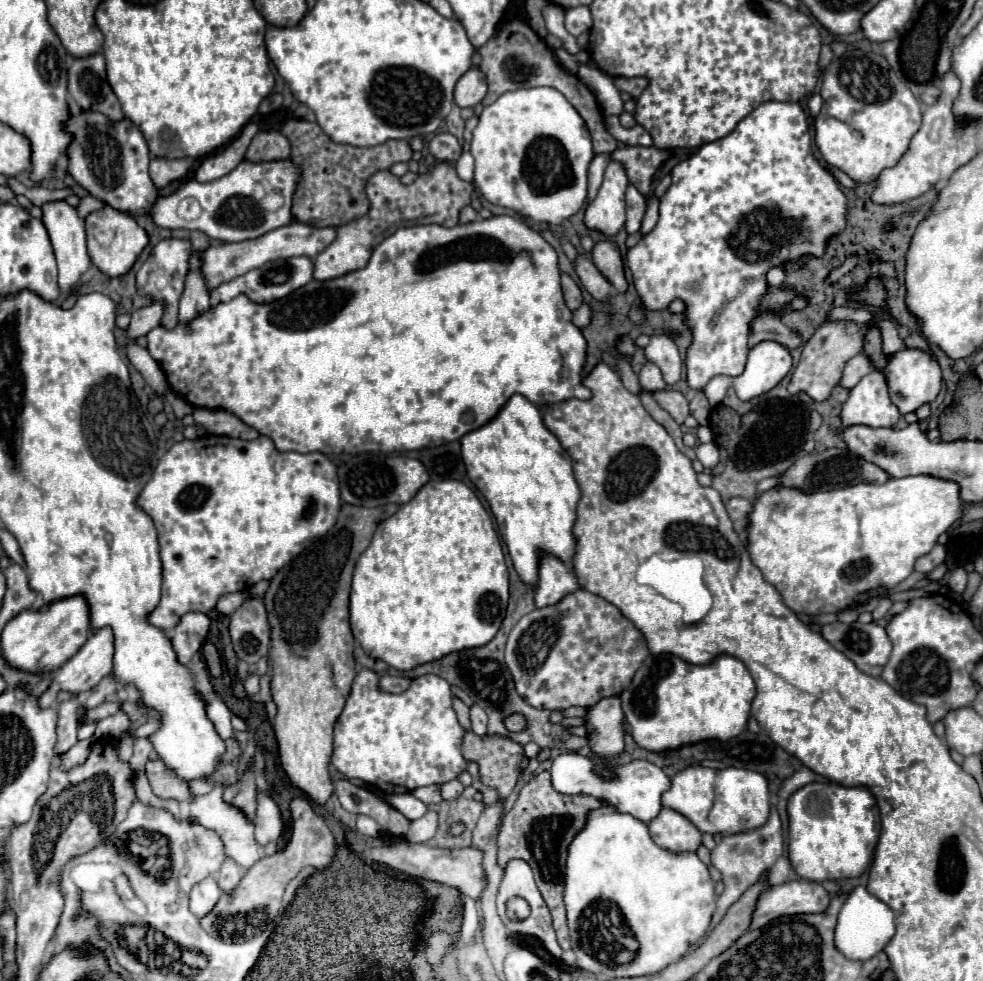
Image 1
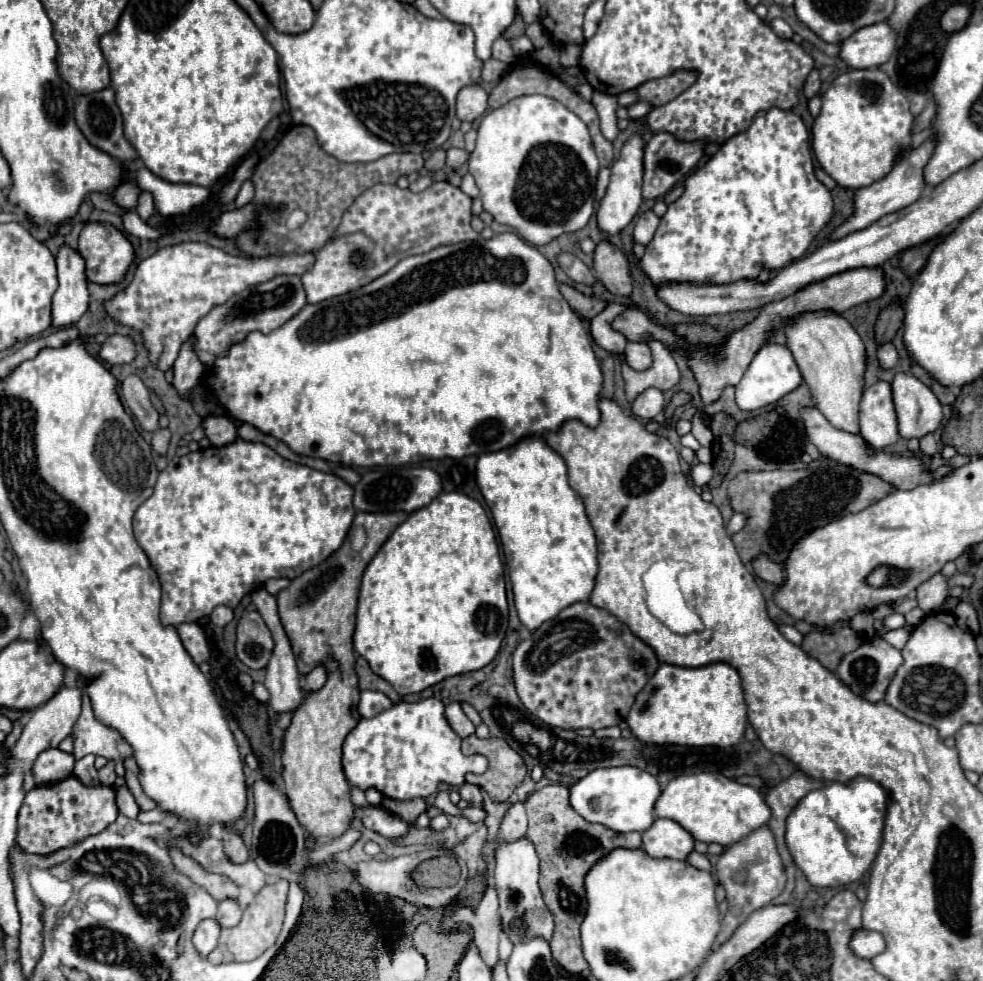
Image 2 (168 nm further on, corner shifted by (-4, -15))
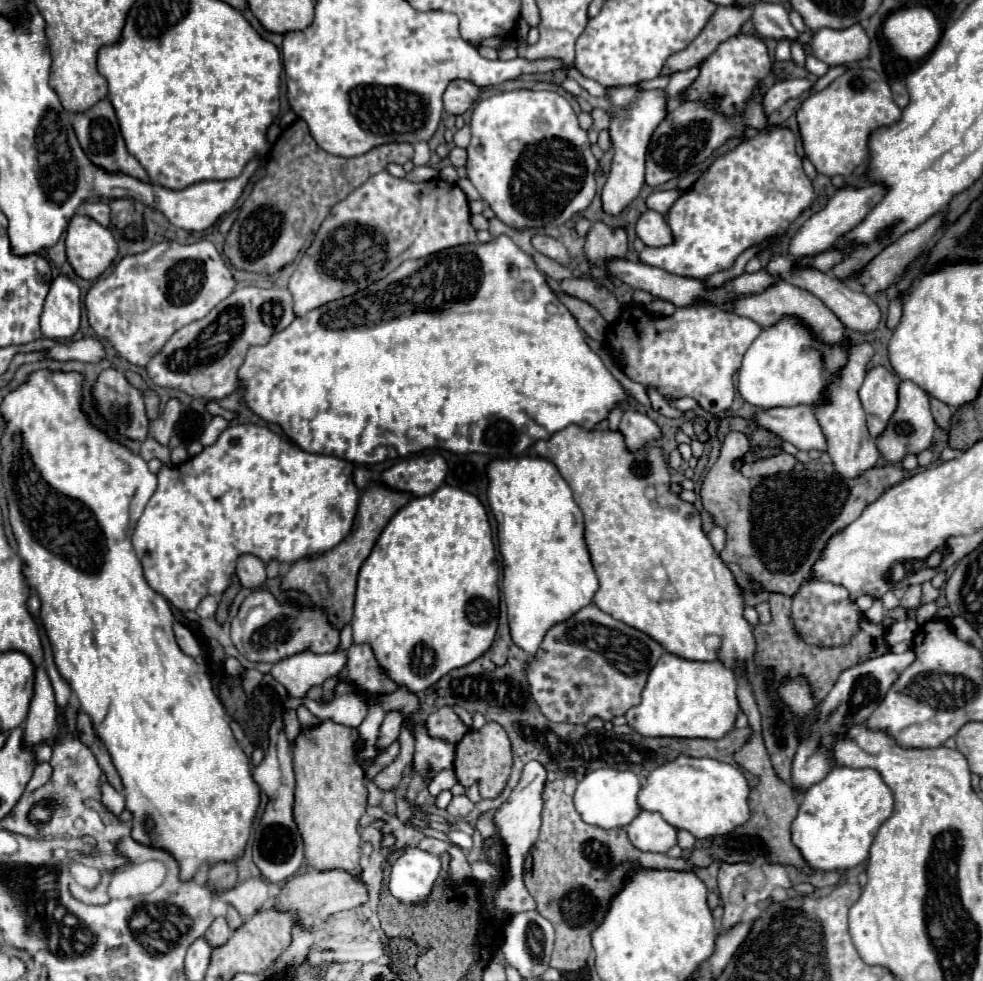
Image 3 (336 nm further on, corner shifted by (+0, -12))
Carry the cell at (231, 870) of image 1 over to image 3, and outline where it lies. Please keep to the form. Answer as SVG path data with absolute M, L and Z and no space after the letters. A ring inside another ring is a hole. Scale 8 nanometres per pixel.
M220 916L220 918L216 918L214 922L212 922L212 926L208 928L208 932L204 934L204 940L212 946L212 948L218 948L218 946L224 946L226 942L228 942L228 938L230 938L230 928L228 928L228 924L226 924L226 918L224 916Z

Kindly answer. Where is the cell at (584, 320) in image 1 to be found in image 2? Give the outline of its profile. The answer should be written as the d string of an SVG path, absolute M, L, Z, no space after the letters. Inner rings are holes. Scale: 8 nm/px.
M610 303L608 307L604 307L602 313L598 313L592 321L590 321L590 333L592 339L598 347L602 347L608 353L624 353L626 347L626 339L622 333L612 329L612 321L626 309L626 305L618 305L618 303Z

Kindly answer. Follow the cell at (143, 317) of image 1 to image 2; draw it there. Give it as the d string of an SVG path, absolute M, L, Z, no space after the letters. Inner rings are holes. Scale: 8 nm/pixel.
M110 335L100 349L100 359L110 365L124 365L134 361L134 357L136 343L130 335Z

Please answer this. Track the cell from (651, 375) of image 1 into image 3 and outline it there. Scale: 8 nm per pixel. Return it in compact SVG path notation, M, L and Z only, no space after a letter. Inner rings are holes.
M632 408L622 414L618 430L624 436L626 448L630 452L636 452L636 450L644 448L646 444L650 444L662 436L660 428L646 414L632 410Z

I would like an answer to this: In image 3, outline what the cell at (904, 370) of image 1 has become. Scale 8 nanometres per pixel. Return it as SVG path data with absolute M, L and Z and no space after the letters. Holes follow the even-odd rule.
M906 380L906 382L900 382L898 408L892 414L886 430L876 438L876 446L878 446L878 450L886 462L898 464L898 462L902 462L902 458L906 454L918 454L918 452L926 450L932 444L934 430L936 430L936 424L934 424L934 418L930 414L928 394L920 386L916 386L914 382Z

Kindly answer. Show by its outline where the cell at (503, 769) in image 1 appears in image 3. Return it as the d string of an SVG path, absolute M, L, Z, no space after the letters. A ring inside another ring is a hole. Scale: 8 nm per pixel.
M486 722L480 730L468 730L464 738L456 744L456 758L454 758L456 778L464 788L472 786L474 782L480 782L482 798L498 796L510 776L510 770L512 770L510 740L504 728L496 722Z

